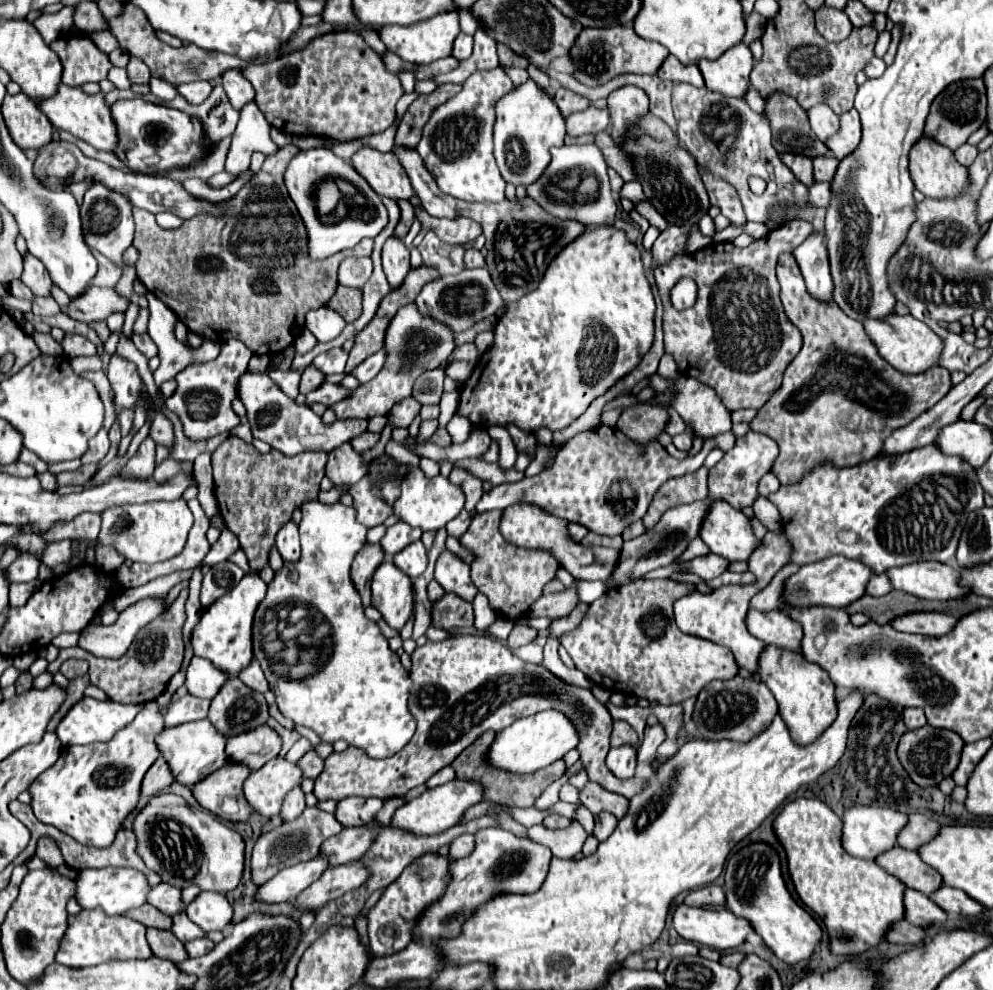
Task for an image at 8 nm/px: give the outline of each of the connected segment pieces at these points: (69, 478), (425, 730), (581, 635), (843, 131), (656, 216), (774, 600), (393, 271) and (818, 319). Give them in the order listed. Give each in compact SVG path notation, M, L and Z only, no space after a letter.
M82 465L78 471L60 473L58 475L58 485L86 485L96 469L98 469L96 465Z
M456 633L456 635L446 637L444 641L438 641L438 643L428 641L424 647L416 647L416 651L412 653L410 677L414 681L414 687L410 693L408 707L410 707L410 713L414 713L414 717L418 721L418 729L416 729L414 737L408 741L408 745L404 749L400 749L396 755L392 755L388 759L372 759L356 747L348 747L342 753L332 753L326 759L324 771L318 775L316 785L314 785L314 795L318 797L318 801L324 801L324 799L342 801L342 799L352 797L352 795L378 797L378 799L402 797L412 787L426 783L426 779L430 775L434 775L438 769L450 765L452 757L458 757L458 753L462 753L478 737L478 733L484 733L486 729L500 731L500 729L512 725L512 721L516 721L516 717L534 715L534 713L544 711L544 709L556 709L556 711L564 713L572 721L572 725L576 727L576 733L580 737L580 743L578 743L580 759L584 763L584 771L588 773L590 781L600 783L604 789L620 793L628 799L646 789L646 783L648 783L646 777L618 779L606 767L604 759L606 759L608 749L610 749L612 715L608 713L606 705L600 703L592 695L590 689L570 685L570 683L562 681L560 677L552 677L552 673L544 665L534 665L534 663L518 659L516 655L510 653L510 649L506 649L502 643L498 643L490 637L472 635L472 633Z
M640 579L620 589L608 589L590 605L584 621L560 639L560 645L568 651L576 669L608 691L646 697L662 705L682 703L696 697L708 683L738 673L730 649L676 629L672 605L692 591L696 591L692 583L672 579Z
M852 109L840 117L840 133L836 133L836 137L830 137L826 145L836 159L844 159L852 153L852 149L860 145L860 141L862 141L862 123L856 109Z
M640 201L640 203L634 203L634 209L642 215L642 217L646 217L648 221L650 221L650 225L656 225L660 231L662 229L666 229L668 227L668 223L664 221L664 217L648 203L648 201Z
M786 565L784 569L780 569L772 581L750 599L750 609L758 609L760 607L776 607L776 609L784 609L784 605L780 605L780 585L784 585L784 577L790 577L798 567L796 565Z
M388 237L382 247L382 267L390 287L398 287L410 271L410 251L398 237Z
M780 255L778 281L782 285L780 301L784 305L784 313L788 321L802 333L804 345L796 359L788 365L782 387L756 413L756 417L750 421L750 427L752 431L764 433L776 441L780 453L772 465L772 473L780 479L782 485L798 481L802 473L816 465L816 461L832 459L836 465L844 467L880 455L886 437L894 429L904 427L908 421L934 407L952 389L950 373L944 367L930 367L918 375L904 375L888 365L866 337L860 321L846 317L838 305L820 305L818 301L812 301L800 275L798 263L792 255Z

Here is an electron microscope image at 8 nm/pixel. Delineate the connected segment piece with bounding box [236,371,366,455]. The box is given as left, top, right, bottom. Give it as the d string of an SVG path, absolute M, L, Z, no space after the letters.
M246 371L240 375L236 389L238 389L240 401L246 407L246 417L248 417L252 435L256 439L266 441L270 447L286 455L296 455L302 451L332 451L344 441L350 441L366 431L364 419L346 419L346 421L334 421L332 425L324 425L310 407L296 405L292 399L280 393L280 389L272 385L268 375L256 375Z

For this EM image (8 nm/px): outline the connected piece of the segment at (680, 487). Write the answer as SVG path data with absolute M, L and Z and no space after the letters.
M700 467L698 471L694 471L690 475L668 479L656 491L656 495L654 495L654 499L652 499L646 515L642 517L644 527L652 529L652 525L656 525L656 521L660 521L660 517L664 515L664 511L668 511L672 507L706 499L708 497L706 479L708 479L708 469L704 469L704 467Z

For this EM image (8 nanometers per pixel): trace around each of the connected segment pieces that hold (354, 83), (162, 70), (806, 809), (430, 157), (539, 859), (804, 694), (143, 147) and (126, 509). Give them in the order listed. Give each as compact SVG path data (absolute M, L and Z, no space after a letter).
M350 31L328 33L312 40L302 50L268 61L266 67L250 67L242 69L242 73L256 89L256 105L260 99L260 111L266 121L288 135L316 135L350 141L354 137L382 133L394 123L394 107L404 93L400 79L384 67L380 55L372 51L360 35Z
M128 1L124 3L120 15L116 15L112 19L106 19L106 25L108 25L108 31L118 39L120 47L126 53L130 53L132 57L138 57L140 61L144 61L148 65L152 77L168 81L174 87L178 87L182 83L198 81L198 79L206 79L206 81L218 79L230 67L246 67L246 63L238 61L238 57L232 57L232 55L226 55L226 53L218 53L218 51L206 51L206 49L200 49L194 43L182 45L178 49L170 47L168 43L162 43L154 35L154 29L148 23L148 17L144 15L144 11L140 11L140 7L132 5Z
M796 799L788 803L780 815L774 821L774 831L778 839L782 841L786 855L788 855L788 869L790 877L794 881L796 893L800 895L802 903L812 909L824 923L828 931L828 945L832 955L860 955L868 949L878 947L888 929L896 921L904 921L904 883L900 883L898 877L892 877L886 873L880 865L874 861L860 861L852 855L848 855L842 847L842 819L820 799Z
M500 67L490 71L476 71L462 83L460 93L432 111L428 123L422 129L422 139L416 145L416 151L424 159L426 169L432 173L442 193L470 203L498 203L504 199L506 181L500 175L492 155L492 125L494 103L498 97L508 93L512 85L514 83L508 81Z
M498 827L480 829L476 833L476 849L464 859L452 861L452 883L448 885L444 897L420 917L414 929L414 941L432 941L436 937L448 937L448 933L456 933L456 929L460 929L460 921L468 917L468 909L484 903L488 897L492 897L492 893L538 891L548 875L550 861L552 853L548 847L532 843L526 837L516 837L514 833Z
M766 645L760 655L760 679L768 685L778 701L778 711L790 729L792 739L806 747L814 743L836 719L836 695L834 685L816 663L806 661L800 653L792 653L788 649L776 649L774 645Z
M132 99L116 101L112 105L112 117L116 117L120 129L120 153L116 153L116 157L136 173L166 175L174 169L190 169L210 153L210 143L204 137L200 121L178 109L154 105L144 99Z
M184 499L152 501L152 503L144 503L144 505L118 505L118 507L110 507L102 513L102 529L100 529L100 535L96 541L98 541L98 545L114 547L128 561L152 565L152 563L160 563L160 561L176 557L184 549L190 529L192 529L192 513Z

